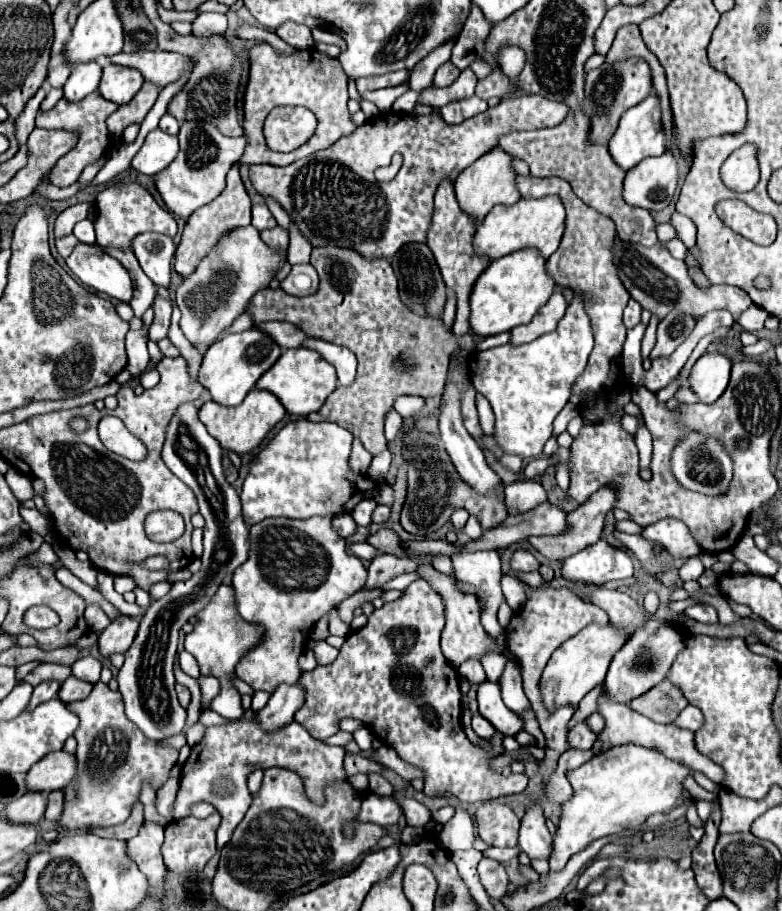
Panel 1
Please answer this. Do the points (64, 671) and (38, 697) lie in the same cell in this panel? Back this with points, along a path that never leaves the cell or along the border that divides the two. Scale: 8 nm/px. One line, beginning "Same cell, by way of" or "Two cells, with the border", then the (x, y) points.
Two cells, with the border (34, 687), (38, 686), (39, 684), (42, 684), (44, 681), (57, 681), (60, 683)

